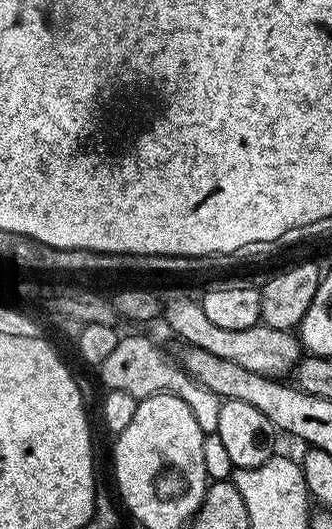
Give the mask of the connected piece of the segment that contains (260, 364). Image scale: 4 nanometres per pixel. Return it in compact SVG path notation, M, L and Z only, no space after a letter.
M179 298L168 306L166 303L165 318L166 314L168 328L183 344L205 348L205 352L213 352L213 356L221 356L221 360L230 360L232 364L238 364L249 372L263 374L266 378L282 379L290 375L301 357L301 343L292 331L269 328L262 324L253 328L220 328L205 317L198 301L190 302L187 298Z

